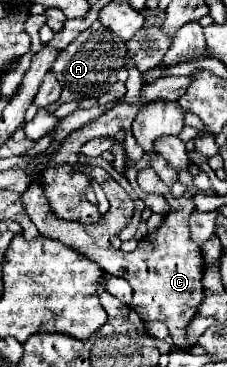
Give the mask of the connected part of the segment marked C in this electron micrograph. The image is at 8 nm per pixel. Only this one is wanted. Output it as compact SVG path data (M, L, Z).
M32 181L28 185L28 189L24 193L20 193L20 201L22 201L28 217L38 227L40 235L62 241L64 245L72 247L86 259L92 259L96 265L100 265L100 269L106 275L126 279L134 289L132 309L144 321L152 321L152 319L164 321L166 327L170 329L170 337L174 339L174 345L184 347L186 345L186 327L188 327L190 319L194 317L198 305L204 299L204 289L202 289L204 261L202 261L200 247L190 239L190 231L188 231L188 217L194 209L194 201L186 193L180 195L180 199L174 199L170 189L164 187L162 181L160 181L160 193L166 195L170 201L170 211L166 213L162 227L160 227L160 253L138 253L138 251L124 253L124 251L112 249L110 235L104 233L106 221L80 223L80 221L60 219L50 209L48 197L46 197L46 187L40 185L38 181Z

